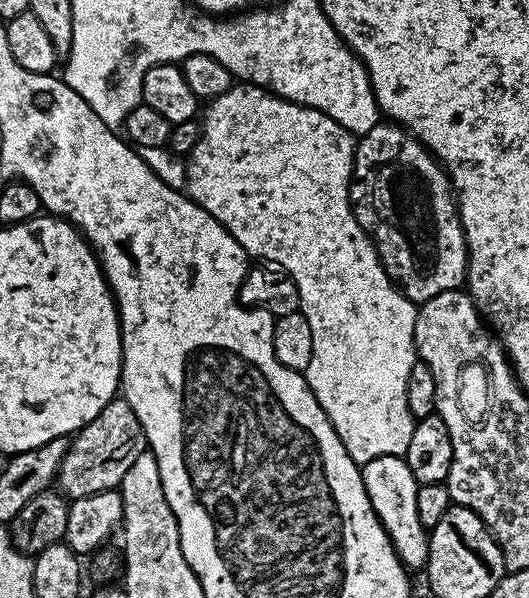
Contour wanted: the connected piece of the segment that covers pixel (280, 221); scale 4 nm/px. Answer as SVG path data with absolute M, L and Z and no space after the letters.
M244 82L229 87L227 91L220 93L220 97L209 100L201 112L200 122L202 125L200 139L196 141L196 145L185 160L185 194L189 195L191 201L198 207L203 207L208 214L216 217L219 225L246 250L247 256L254 258L255 255L258 258L255 260L281 267L292 277L292 281L296 281L298 306L308 325L312 325L312 361L308 361L308 369L304 372L306 383L312 389L316 401L320 401L324 413L330 418L330 423L336 429L344 449L348 449L348 457L352 457L354 463L361 465L376 457L405 456L408 441L412 441L412 429L416 422L406 404L406 394L408 373L416 361L414 326L418 307L398 290L394 280L384 269L373 241L366 236L364 229L356 221L354 208L350 206L350 174L354 172L355 136L340 125L336 125L332 117L316 109L281 99L273 91L267 91L264 87L253 87L252 84Z

